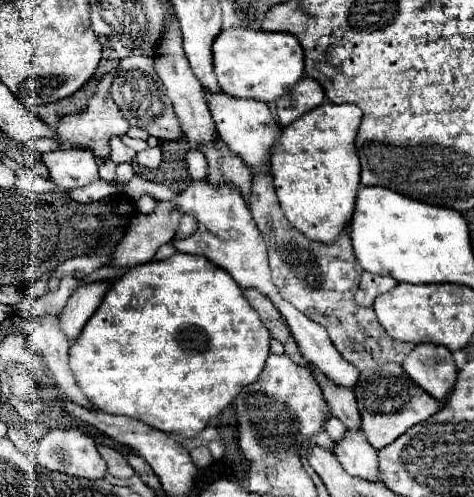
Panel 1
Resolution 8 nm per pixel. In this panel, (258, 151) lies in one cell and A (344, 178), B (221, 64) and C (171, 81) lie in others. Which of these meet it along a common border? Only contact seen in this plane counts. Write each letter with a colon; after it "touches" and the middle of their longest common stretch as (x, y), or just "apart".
A: touches (273, 149)
B: touches (243, 97)
C: touches (211, 115)

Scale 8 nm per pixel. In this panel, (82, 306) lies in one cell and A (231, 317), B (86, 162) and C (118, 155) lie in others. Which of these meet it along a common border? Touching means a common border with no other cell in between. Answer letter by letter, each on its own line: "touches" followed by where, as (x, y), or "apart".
A: touches (91, 315)
B: apart
C: apart

